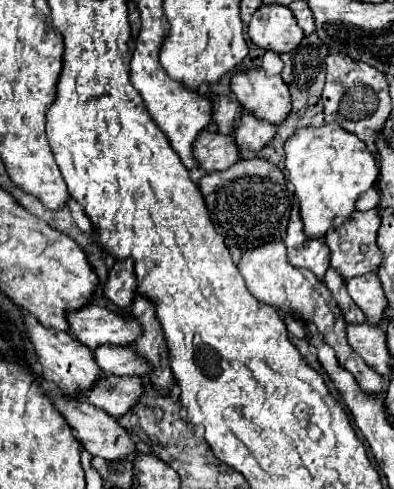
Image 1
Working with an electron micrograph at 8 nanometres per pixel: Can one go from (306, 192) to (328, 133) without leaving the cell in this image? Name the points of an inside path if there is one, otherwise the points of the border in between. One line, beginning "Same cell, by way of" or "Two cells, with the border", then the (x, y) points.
Same cell, by way of (314, 178), (322, 160)

